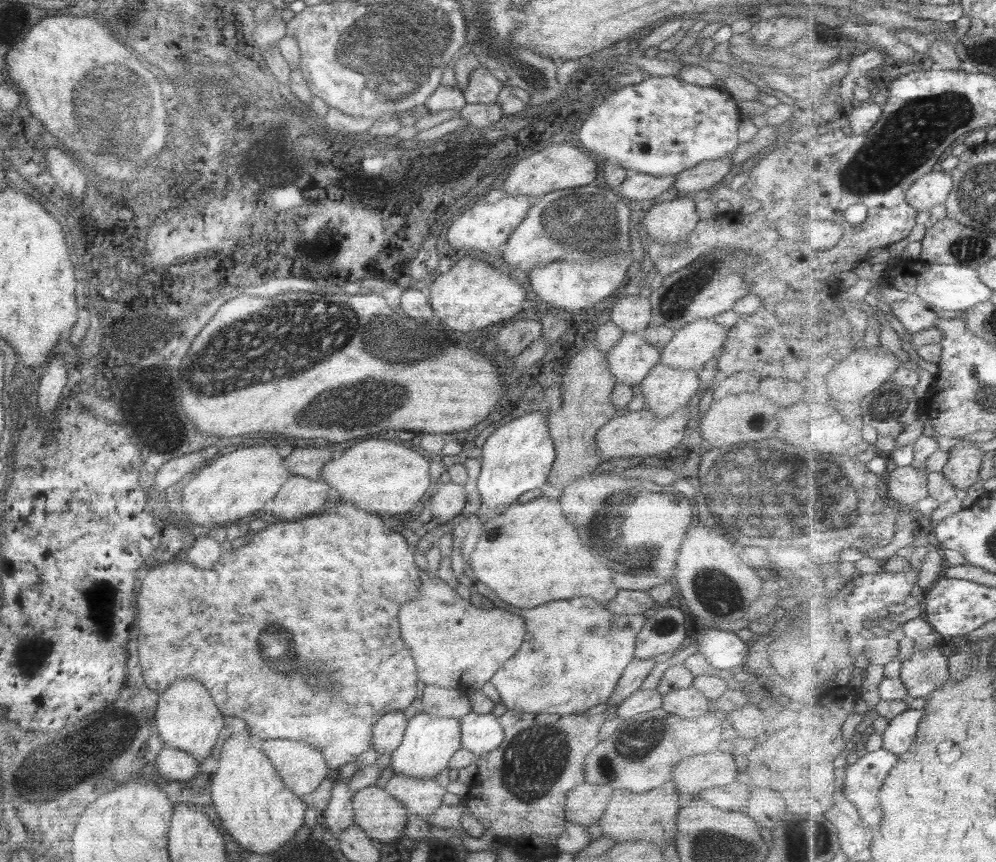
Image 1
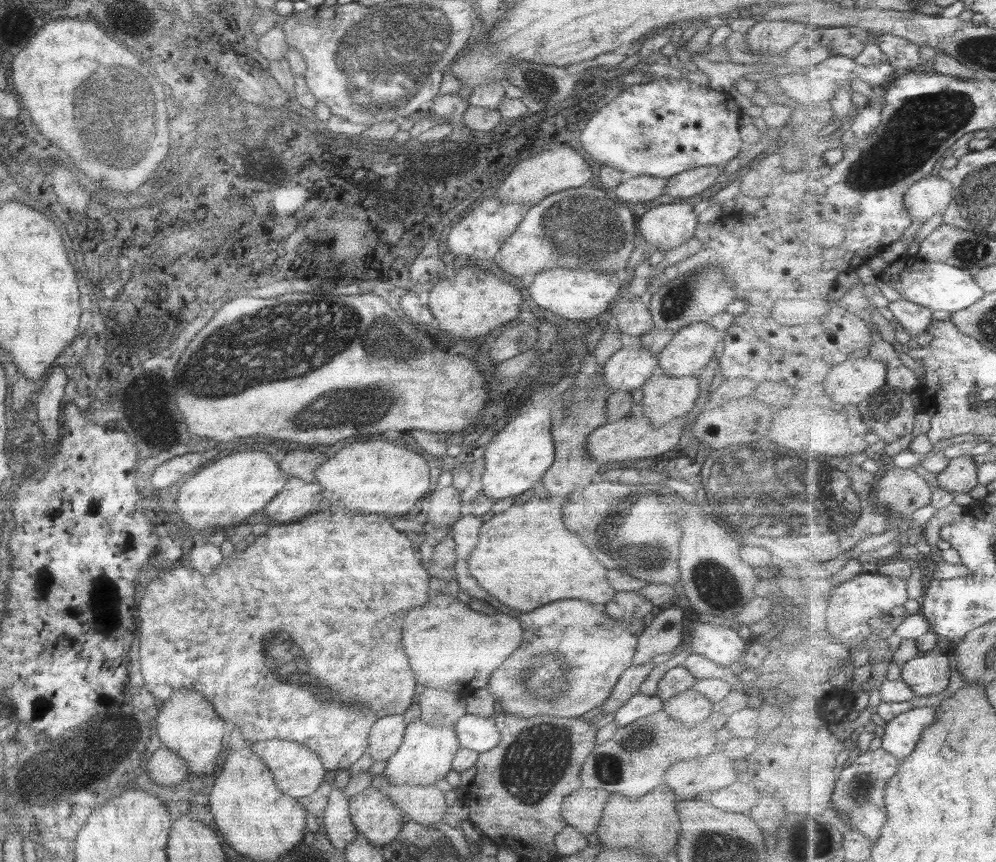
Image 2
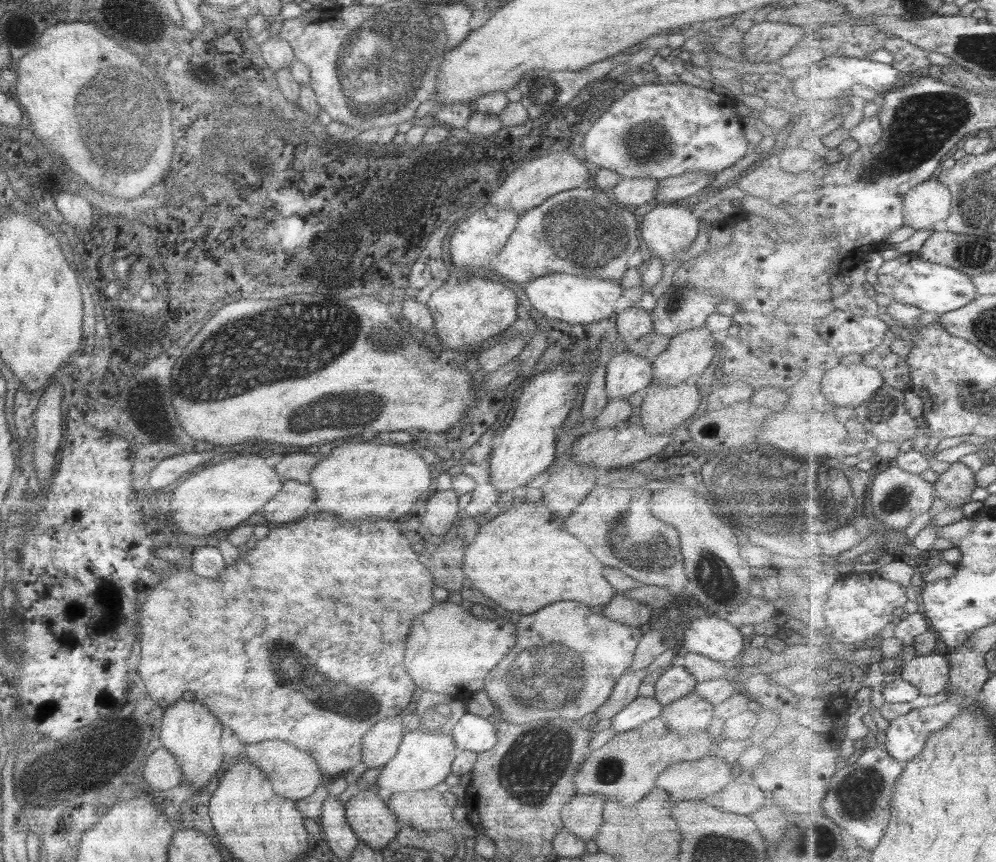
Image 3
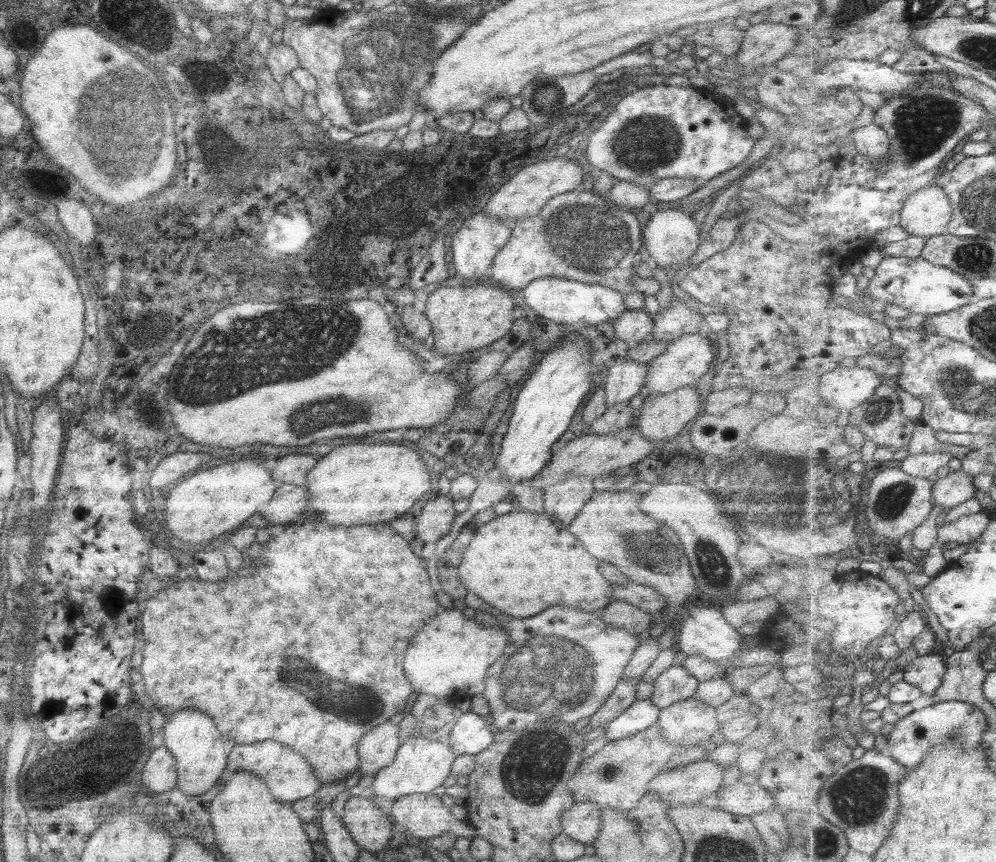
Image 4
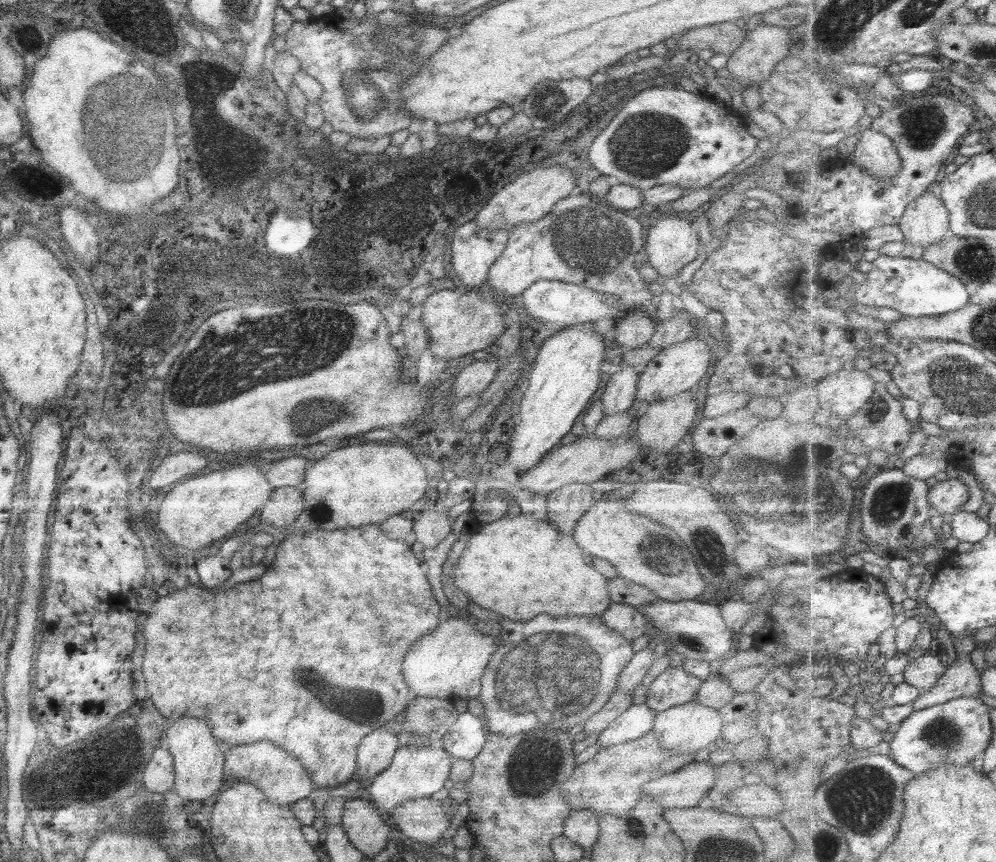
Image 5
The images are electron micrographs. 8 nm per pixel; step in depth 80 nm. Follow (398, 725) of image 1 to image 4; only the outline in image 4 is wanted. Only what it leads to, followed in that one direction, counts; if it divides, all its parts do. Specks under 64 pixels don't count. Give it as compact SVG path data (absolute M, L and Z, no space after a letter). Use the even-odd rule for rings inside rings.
M387 720L368 730L356 746L358 768L355 771L361 777L374 775L393 760L400 741L398 725Z

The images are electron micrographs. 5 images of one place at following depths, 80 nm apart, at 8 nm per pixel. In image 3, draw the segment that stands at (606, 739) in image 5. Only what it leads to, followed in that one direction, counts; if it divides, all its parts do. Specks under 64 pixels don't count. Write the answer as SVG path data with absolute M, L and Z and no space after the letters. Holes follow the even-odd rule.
M653 697L634 698L610 718L610 728L617 734L641 726L660 714L660 704Z

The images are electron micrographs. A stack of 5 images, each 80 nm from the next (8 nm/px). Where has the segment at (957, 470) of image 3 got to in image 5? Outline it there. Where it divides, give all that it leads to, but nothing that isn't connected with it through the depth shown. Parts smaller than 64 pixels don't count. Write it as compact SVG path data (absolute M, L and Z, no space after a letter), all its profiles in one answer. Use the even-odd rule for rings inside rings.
M946 478L930 487L929 504L936 513L950 518L969 500L969 488L959 478Z

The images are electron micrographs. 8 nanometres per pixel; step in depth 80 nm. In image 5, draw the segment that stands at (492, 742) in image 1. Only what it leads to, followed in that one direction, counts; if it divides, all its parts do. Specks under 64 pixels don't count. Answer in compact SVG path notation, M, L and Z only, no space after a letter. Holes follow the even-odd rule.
M465 711L456 716L440 746L451 759L470 761L482 749L486 734L483 719Z

